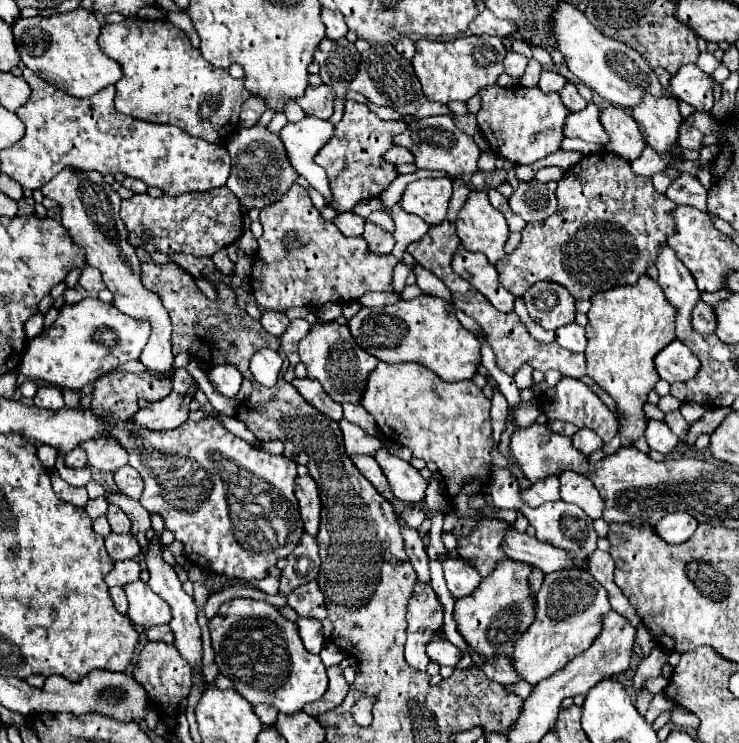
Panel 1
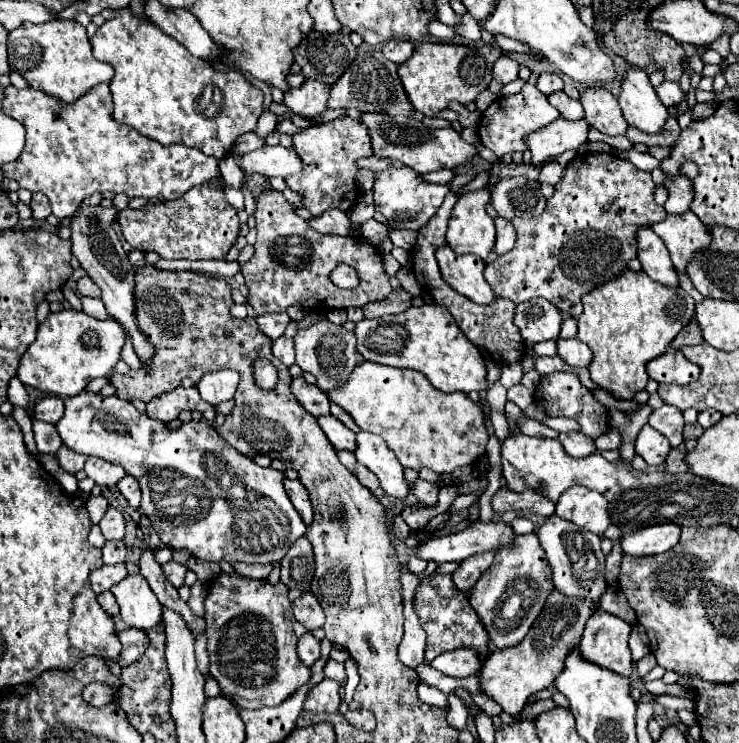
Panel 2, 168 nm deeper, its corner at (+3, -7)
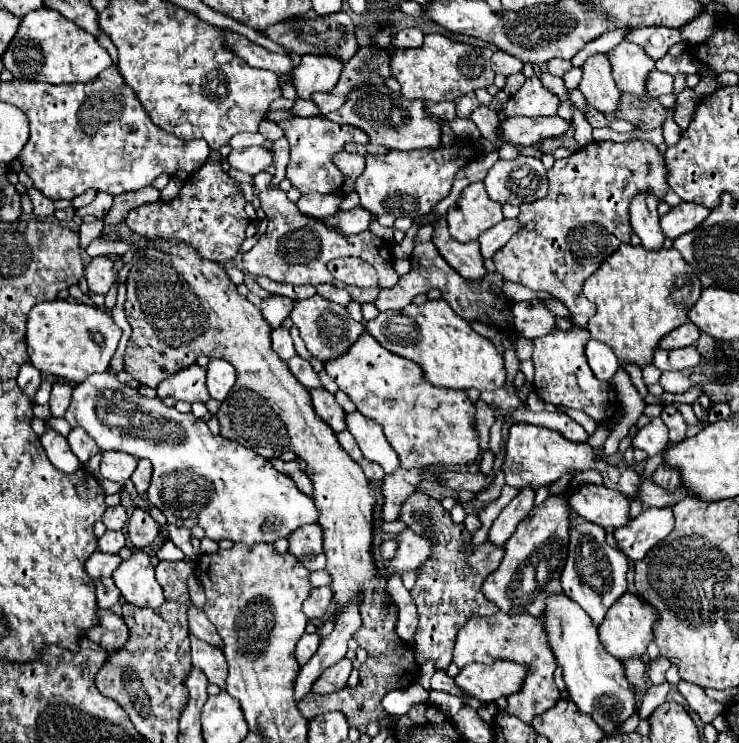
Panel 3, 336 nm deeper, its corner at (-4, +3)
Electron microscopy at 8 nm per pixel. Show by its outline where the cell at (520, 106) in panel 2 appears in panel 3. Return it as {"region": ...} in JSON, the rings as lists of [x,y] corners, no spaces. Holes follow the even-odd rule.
{"region":[[[537,76],[525,80],[521,90],[503,106],[505,116],[553,116],[559,108],[559,96],[545,90]]]}

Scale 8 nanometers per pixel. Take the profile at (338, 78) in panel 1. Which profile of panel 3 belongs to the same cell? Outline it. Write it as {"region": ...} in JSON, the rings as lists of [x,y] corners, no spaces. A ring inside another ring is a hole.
{"region":[[[309,10],[305,14],[299,14],[295,18],[271,24],[263,30],[267,38],[283,46],[287,52],[295,52],[299,56],[303,54],[331,54],[343,60],[349,60],[357,52],[357,40],[355,40],[355,24],[347,12],[335,12],[335,14],[315,14],[315,10]]]}

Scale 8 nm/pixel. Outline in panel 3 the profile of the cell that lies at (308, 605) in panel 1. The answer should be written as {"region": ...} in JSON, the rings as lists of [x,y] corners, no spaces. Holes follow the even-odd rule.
{"region":[[[329,586],[325,588],[313,588],[309,598],[303,602],[303,612],[309,620],[313,618],[323,618],[329,610],[329,604],[331,604],[331,598],[333,598],[333,592]]]}

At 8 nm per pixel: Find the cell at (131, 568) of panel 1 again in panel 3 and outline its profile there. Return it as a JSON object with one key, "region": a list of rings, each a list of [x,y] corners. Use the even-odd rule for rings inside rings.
{"region":[[[93,552],[87,562],[85,562],[85,570],[87,574],[95,580],[95,578],[103,578],[103,576],[111,576],[113,570],[121,564],[121,558],[117,554],[105,554],[105,552]]]}

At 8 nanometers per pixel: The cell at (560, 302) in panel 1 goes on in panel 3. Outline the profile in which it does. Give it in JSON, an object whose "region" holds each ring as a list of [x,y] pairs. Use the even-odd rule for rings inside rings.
{"region":[[[525,300],[511,304],[515,332],[523,338],[539,338],[555,328],[555,314],[551,314],[541,300]]]}

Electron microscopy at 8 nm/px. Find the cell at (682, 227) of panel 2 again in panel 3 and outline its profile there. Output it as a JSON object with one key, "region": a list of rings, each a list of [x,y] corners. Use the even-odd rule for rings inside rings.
{"region":[[[679,202],[661,218],[661,230],[667,238],[675,240],[677,236],[691,232],[707,216],[709,216],[709,210],[705,206],[691,204],[691,202]]]}

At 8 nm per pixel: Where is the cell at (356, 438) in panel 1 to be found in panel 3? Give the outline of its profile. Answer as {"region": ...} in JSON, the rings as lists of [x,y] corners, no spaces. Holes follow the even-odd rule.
{"region":[[[319,388],[319,390],[309,390],[309,394],[311,394],[313,408],[315,408],[317,416],[319,416],[321,420],[325,420],[335,432],[345,430],[345,426],[343,426],[343,414],[345,414],[345,412],[343,412],[343,408],[335,402],[333,394],[329,394],[329,392],[323,390],[323,388]]]}

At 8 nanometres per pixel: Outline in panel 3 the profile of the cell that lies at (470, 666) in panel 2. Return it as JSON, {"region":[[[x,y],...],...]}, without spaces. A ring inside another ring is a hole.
{"region":[[[501,610],[493,616],[469,618],[459,628],[455,650],[453,650],[453,662],[461,668],[471,662],[493,664],[497,660],[511,660],[511,662],[527,666],[527,676],[525,676],[519,692],[507,696],[509,714],[531,724],[535,716],[543,714],[545,710],[555,706],[555,702],[559,702],[561,694],[553,682],[553,672],[557,668],[557,662],[555,662],[555,656],[547,642],[541,618],[535,618],[527,612],[525,614],[505,614]]]}

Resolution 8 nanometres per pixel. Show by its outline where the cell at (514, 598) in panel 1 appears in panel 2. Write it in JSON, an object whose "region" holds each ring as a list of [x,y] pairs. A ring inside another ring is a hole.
{"region":[[[532,532],[520,536],[520,548],[504,548],[504,552],[496,552],[492,566],[480,576],[476,588],[468,594],[468,600],[484,624],[492,646],[516,646],[538,618],[552,588],[552,570],[536,540],[536,532]]]}

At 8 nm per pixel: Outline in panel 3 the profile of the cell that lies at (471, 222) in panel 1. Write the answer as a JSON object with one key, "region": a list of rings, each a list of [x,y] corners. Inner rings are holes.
{"region":[[[483,182],[469,184],[459,200],[447,210],[449,232],[459,242],[477,240],[485,230],[503,220],[501,204],[487,196]]]}

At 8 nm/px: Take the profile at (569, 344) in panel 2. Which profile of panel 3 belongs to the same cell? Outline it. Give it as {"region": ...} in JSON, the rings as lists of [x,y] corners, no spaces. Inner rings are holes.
{"region":[[[589,340],[587,348],[585,348],[585,354],[587,354],[589,366],[591,366],[595,378],[599,378],[599,380],[609,382],[613,378],[613,374],[619,370],[617,356],[613,354],[613,350],[609,346],[605,346],[601,342]]]}

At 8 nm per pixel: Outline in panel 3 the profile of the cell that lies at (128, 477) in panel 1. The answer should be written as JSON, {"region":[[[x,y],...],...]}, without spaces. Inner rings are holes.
{"region":[[[139,460],[139,466],[137,466],[135,474],[131,476],[131,480],[133,480],[133,484],[135,484],[135,488],[137,488],[139,494],[143,494],[143,492],[147,490],[149,480],[151,480],[151,472],[153,472],[151,462],[147,462],[147,460]]]}

